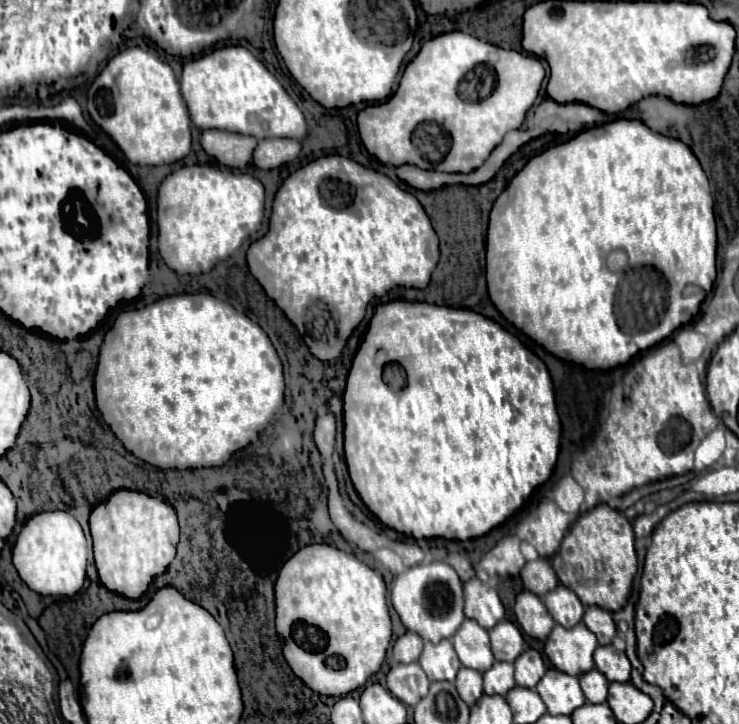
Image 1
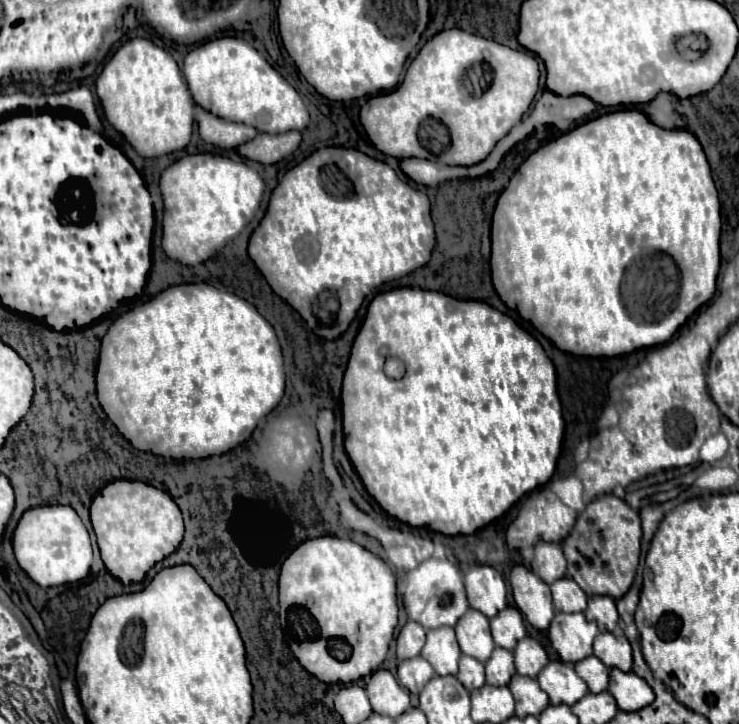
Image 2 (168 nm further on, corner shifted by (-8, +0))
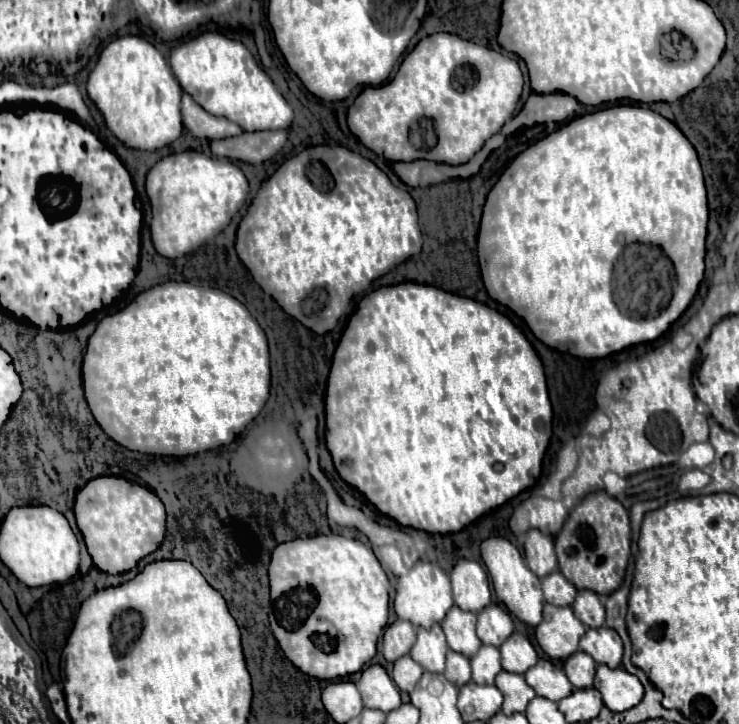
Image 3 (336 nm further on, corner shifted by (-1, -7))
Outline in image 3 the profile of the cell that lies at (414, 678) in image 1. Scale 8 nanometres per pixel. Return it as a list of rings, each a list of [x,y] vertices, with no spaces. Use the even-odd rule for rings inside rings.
[[[409,655],[405,657],[399,657],[395,663],[393,663],[393,681],[395,685],[401,689],[401,691],[407,691],[411,693],[413,687],[417,685],[417,681],[421,679],[421,665],[417,665]]]

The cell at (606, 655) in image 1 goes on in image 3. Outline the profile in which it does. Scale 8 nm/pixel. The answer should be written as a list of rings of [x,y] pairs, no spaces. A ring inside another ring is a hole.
[[[587,629],[579,641],[579,649],[589,653],[597,663],[605,663],[611,669],[621,665],[623,641],[615,629]]]

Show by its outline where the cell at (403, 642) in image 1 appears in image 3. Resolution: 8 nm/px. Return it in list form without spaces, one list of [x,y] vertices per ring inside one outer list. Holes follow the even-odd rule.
[[[397,619],[391,623],[383,633],[383,655],[389,663],[395,659],[407,655],[413,647],[413,641],[417,639],[417,627],[409,621]]]

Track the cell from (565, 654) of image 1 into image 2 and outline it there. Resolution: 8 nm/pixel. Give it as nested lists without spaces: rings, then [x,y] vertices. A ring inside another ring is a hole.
[[[582,612],[556,614],[548,630],[548,638],[554,650],[566,664],[576,664],[592,656],[592,644],[596,634],[598,634],[596,622],[588,622]]]

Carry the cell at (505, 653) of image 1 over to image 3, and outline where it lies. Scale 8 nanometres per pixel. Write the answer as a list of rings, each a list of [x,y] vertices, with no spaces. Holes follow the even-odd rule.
[[[491,603],[477,615],[477,637],[481,639],[481,643],[499,647],[511,633],[513,621],[507,609],[503,609],[501,605]]]

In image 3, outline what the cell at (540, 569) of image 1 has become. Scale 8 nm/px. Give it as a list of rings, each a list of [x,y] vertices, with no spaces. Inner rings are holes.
[[[529,529],[525,533],[523,549],[525,549],[527,565],[535,575],[545,577],[557,569],[557,555],[551,535],[541,533],[539,529]]]

